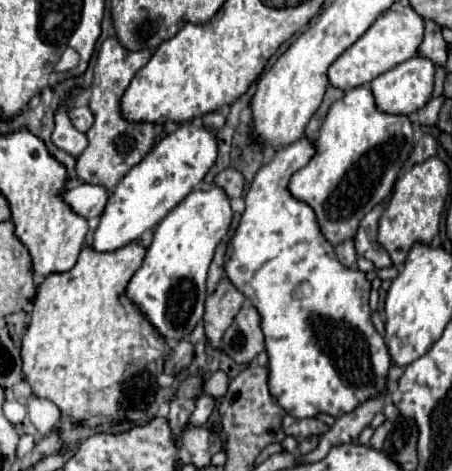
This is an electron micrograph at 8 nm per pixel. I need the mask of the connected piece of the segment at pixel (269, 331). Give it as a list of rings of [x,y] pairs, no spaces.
[[[297,140],[295,144],[279,148],[271,162],[259,168],[245,196],[245,212],[227,244],[223,270],[229,282],[249,298],[261,316],[261,330],[269,354],[269,390],[283,410],[295,418],[311,418],[317,414],[339,418],[387,390],[391,358],[383,336],[371,324],[371,284],[365,274],[349,270],[337,260],[333,246],[319,232],[315,212],[305,202],[295,200],[287,190],[293,172],[303,168],[311,156],[313,144],[309,140]]]

